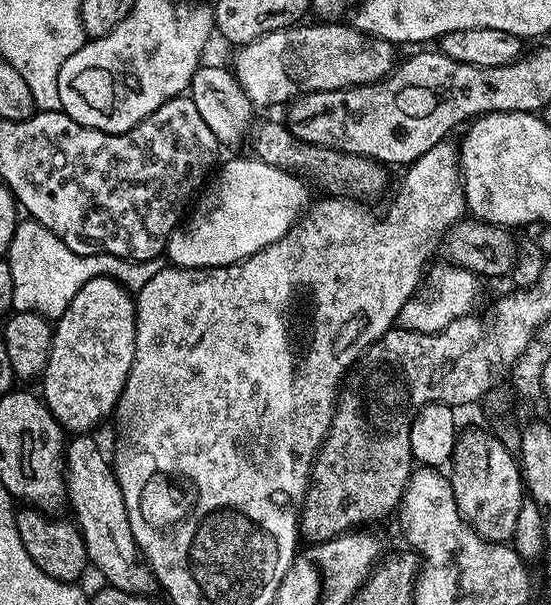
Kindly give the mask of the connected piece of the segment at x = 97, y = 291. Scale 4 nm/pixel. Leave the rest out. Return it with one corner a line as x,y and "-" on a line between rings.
98,276
92,278
84,287
76,294
72,307
67,311
61,319
57,321
56,327
52,332
50,342
50,361
47,362
45,370
42,371
40,383
42,383
41,399
54,417
57,418
63,429
70,434
90,434
95,430
94,427
115,411
115,405
121,398
122,391
125,388
126,379
129,376
130,368
133,365
134,358
134,335
135,335
135,297
126,293
129,292
127,285
119,283
112,276

